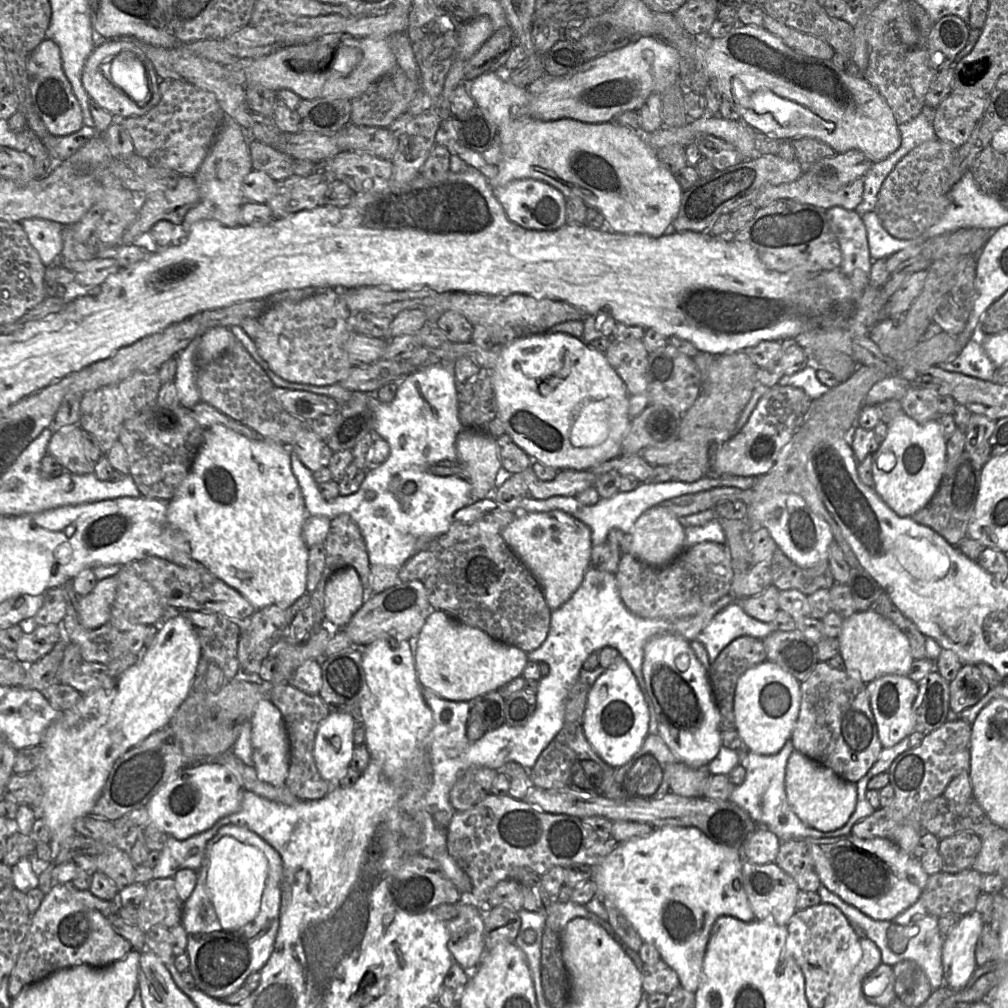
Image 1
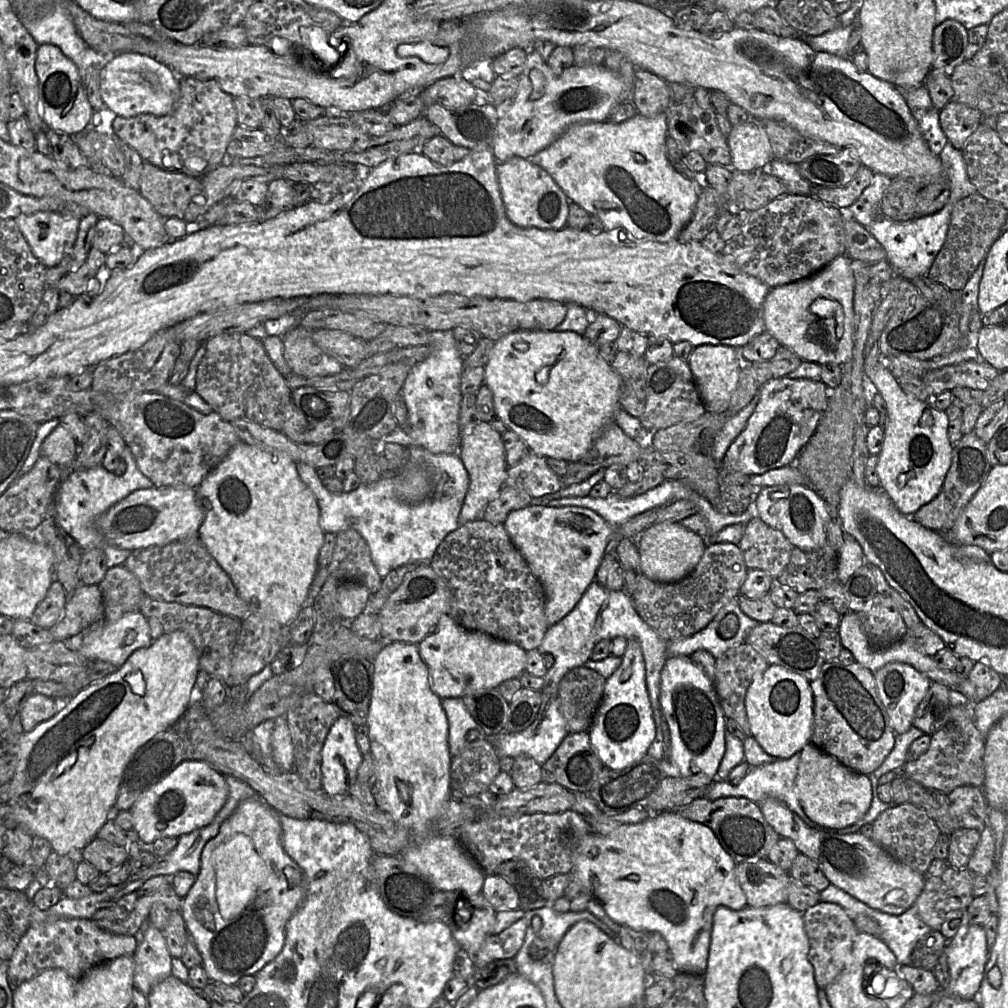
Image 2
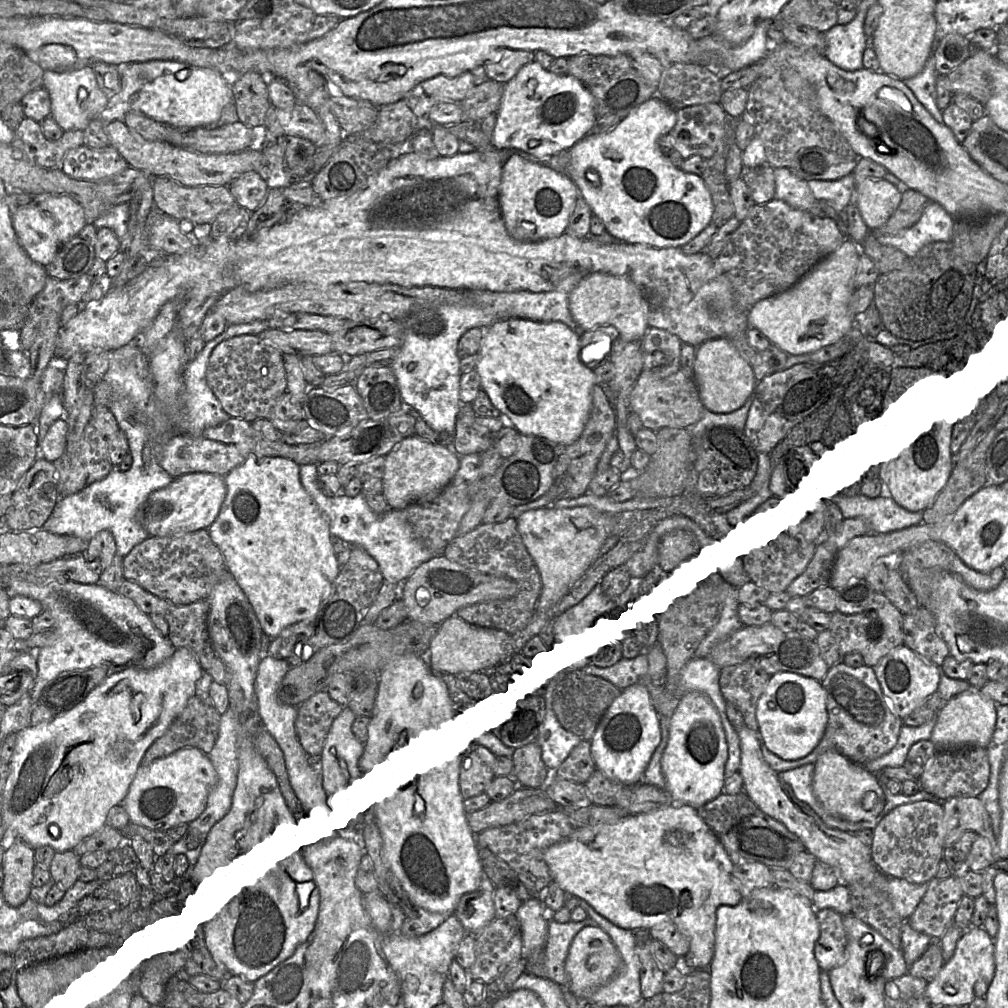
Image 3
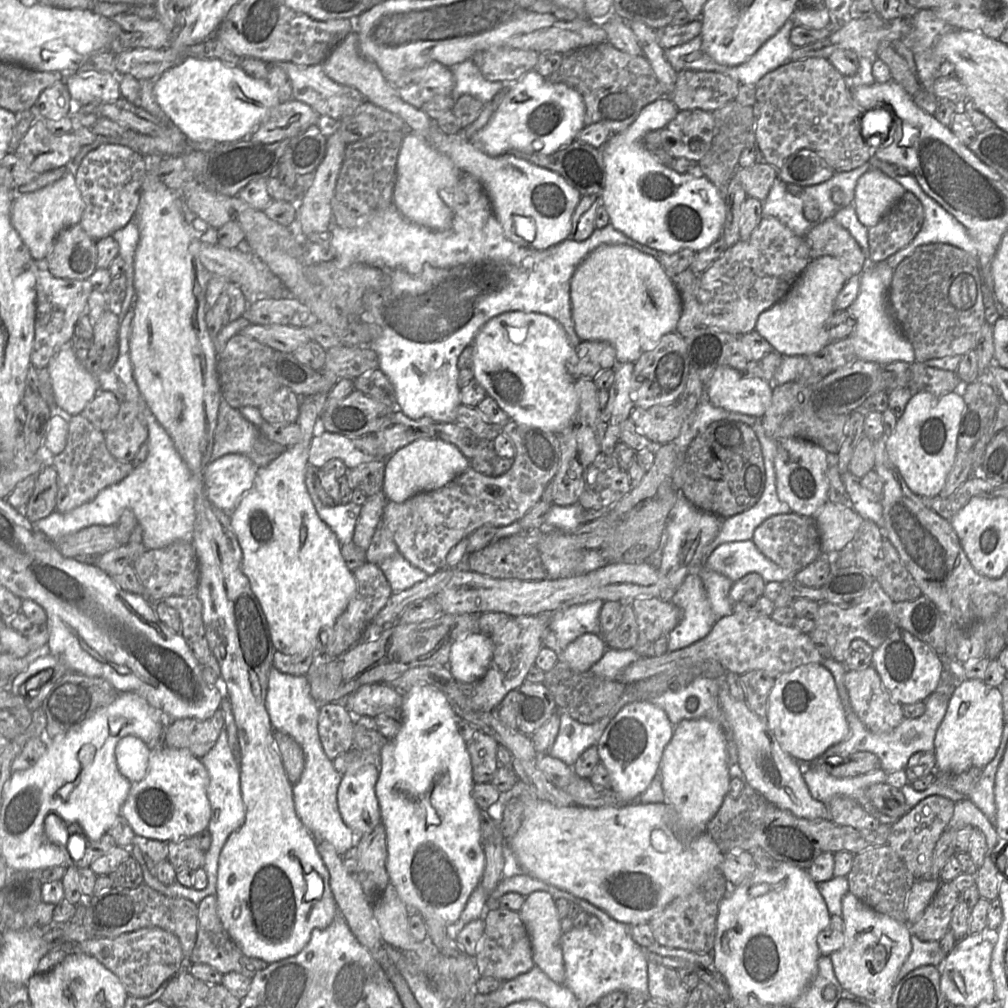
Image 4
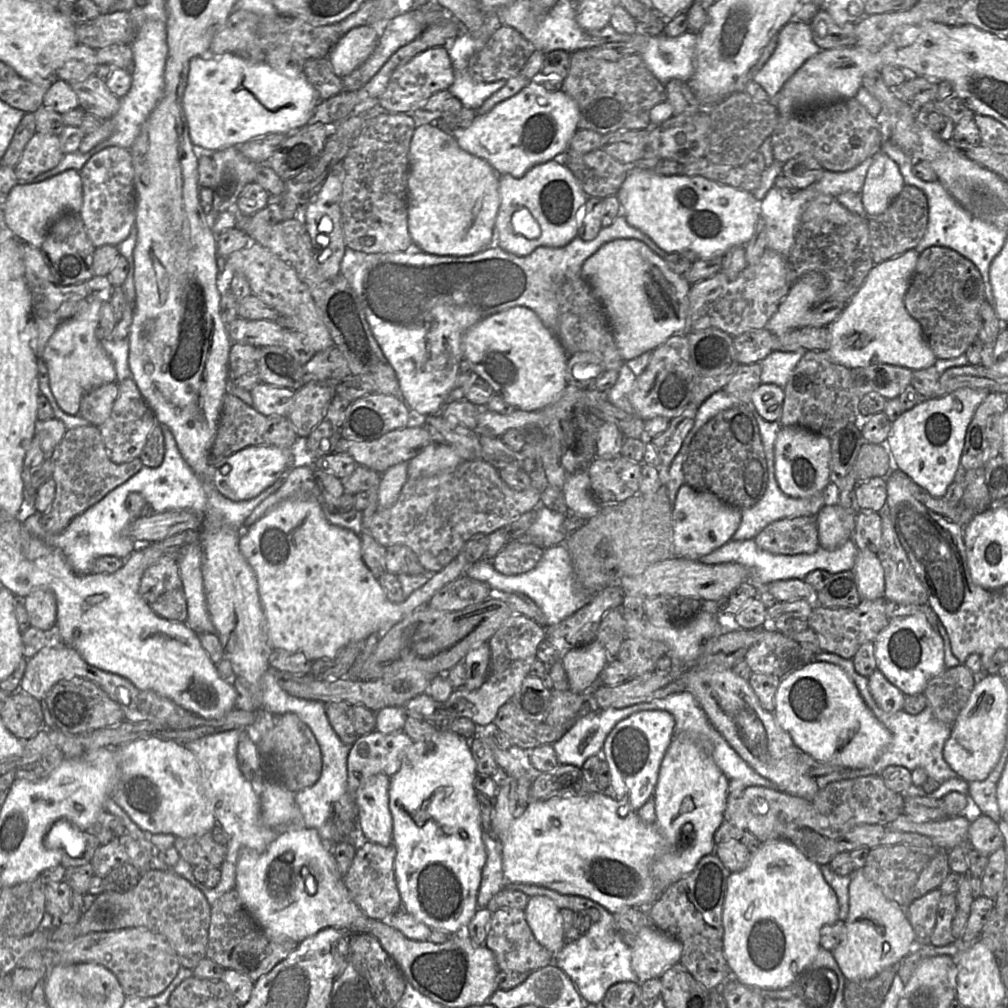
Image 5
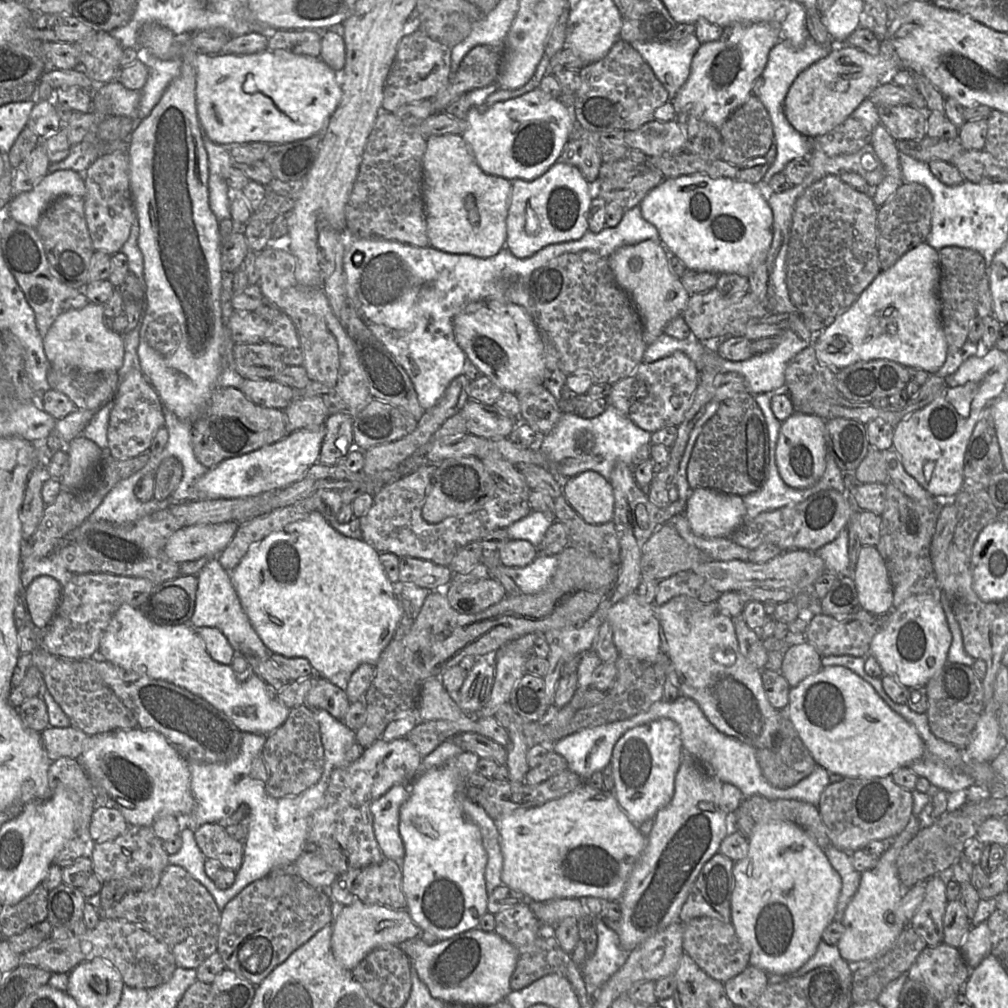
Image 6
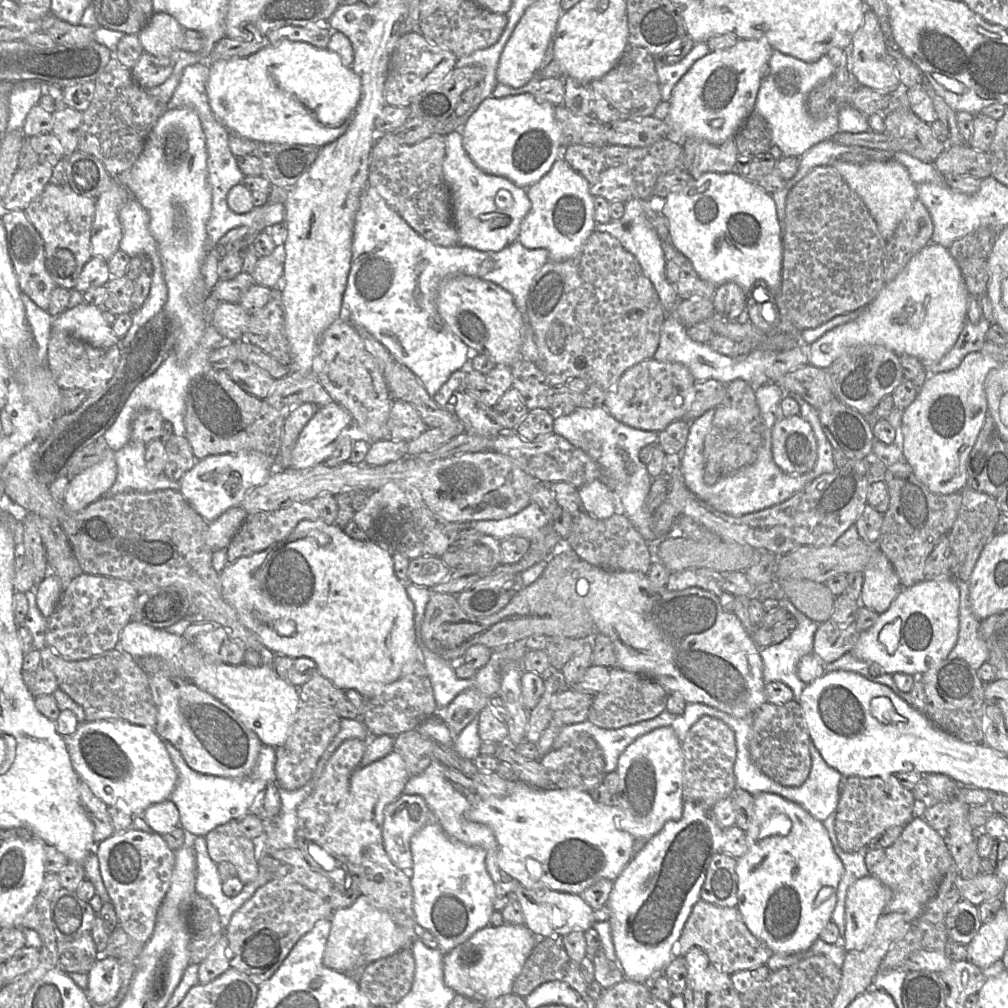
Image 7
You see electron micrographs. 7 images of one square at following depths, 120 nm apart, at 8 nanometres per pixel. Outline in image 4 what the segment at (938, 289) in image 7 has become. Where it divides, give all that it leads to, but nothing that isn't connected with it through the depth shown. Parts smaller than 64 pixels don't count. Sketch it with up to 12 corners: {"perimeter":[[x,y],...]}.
{"perimeter":[[868,263],[847,309],[858,359],[915,362],[889,310],[894,268]]}

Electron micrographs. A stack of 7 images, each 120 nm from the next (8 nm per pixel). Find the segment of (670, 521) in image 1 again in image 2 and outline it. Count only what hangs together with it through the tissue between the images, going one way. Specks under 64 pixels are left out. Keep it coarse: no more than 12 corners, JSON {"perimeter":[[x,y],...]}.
{"perimeter":[[680,522],[631,538],[642,573],[678,582],[699,563],[705,539]]}

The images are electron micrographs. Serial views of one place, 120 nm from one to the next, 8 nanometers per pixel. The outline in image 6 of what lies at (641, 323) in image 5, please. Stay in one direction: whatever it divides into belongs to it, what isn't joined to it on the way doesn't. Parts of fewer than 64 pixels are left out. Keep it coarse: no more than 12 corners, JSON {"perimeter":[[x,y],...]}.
{"perimeter":[[651,240],[608,258],[640,315],[647,345],[690,297]]}

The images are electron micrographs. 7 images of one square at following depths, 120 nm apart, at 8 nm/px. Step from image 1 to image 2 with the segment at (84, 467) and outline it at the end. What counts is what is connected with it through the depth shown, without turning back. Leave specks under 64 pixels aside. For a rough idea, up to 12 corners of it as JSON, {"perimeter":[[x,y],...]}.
{"perimeter":[[59,424],[43,441],[41,454],[62,467],[74,462],[78,447]]}

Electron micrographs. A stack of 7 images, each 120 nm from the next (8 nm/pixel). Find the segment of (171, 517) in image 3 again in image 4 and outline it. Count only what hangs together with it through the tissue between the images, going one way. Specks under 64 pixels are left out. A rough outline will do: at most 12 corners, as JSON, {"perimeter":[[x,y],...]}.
{"perimeter":[[226,454],[203,472],[209,501],[233,511],[257,470],[246,454]]}

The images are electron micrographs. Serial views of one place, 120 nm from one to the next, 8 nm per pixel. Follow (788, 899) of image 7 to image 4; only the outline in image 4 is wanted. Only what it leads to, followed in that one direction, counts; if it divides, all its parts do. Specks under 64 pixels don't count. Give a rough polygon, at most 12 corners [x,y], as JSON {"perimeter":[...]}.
{"perimeter":[[757,868],[721,900],[733,995],[790,1006],[831,914],[807,870]]}

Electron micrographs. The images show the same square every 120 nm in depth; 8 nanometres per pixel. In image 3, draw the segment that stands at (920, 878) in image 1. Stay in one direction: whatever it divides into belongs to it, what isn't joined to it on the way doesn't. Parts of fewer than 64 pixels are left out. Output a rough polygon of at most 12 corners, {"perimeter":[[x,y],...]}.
{"perimeter":[[735,731],[743,791],[836,868],[886,892],[907,920],[929,882],[883,873],[868,845],[828,826],[763,759],[759,731]]}

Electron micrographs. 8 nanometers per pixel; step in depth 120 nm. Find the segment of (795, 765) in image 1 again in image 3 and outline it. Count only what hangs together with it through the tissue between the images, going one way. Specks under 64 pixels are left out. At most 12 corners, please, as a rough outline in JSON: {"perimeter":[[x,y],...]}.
{"perimeter":[[837,751],[815,761],[812,792],[829,813],[872,820],[875,774]]}

